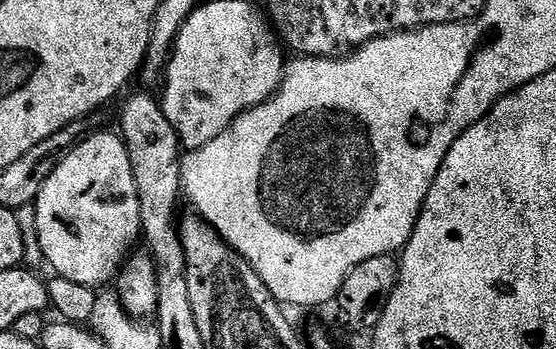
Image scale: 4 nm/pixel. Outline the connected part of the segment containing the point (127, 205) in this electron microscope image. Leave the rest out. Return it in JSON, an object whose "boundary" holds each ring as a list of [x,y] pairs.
{"boundary":[[[112,132],[84,135],[75,147],[60,159],[53,174],[49,174],[33,205],[39,248],[43,251],[44,258],[51,263],[52,273],[69,278],[69,282],[81,282],[81,286],[96,290],[110,285],[107,283],[110,280],[112,283],[118,277],[123,261],[136,247],[135,239],[138,241],[141,236],[141,206],[137,198],[133,166],[129,162],[129,150],[122,135]]]}

